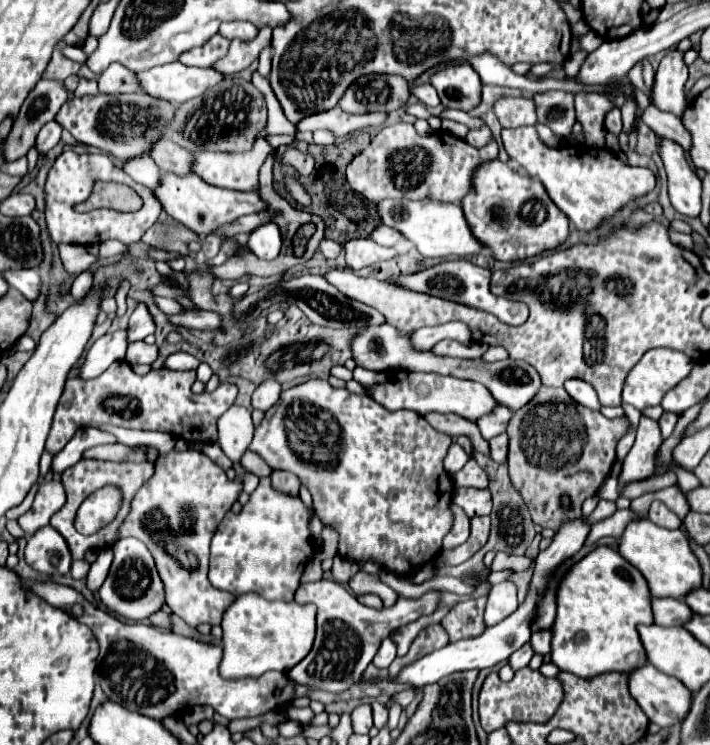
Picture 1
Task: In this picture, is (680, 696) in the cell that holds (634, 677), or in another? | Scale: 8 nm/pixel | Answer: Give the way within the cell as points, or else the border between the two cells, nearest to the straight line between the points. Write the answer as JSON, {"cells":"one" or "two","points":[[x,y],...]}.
{"cells":"one","points":[[653,692]]}

